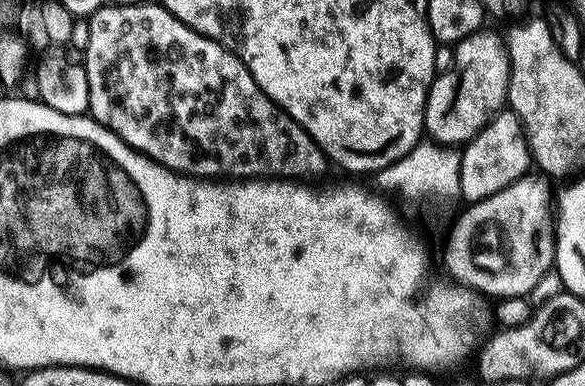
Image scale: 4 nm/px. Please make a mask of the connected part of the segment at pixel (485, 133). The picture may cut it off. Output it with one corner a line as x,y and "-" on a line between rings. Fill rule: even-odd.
504,109
498,115
494,115
474,135
471,142
462,148
459,160
461,161
459,195
467,198
465,200
468,204
479,202
517,182
523,175
528,174
533,163
531,150
527,147
527,138
523,135
523,127
514,111
510,109

